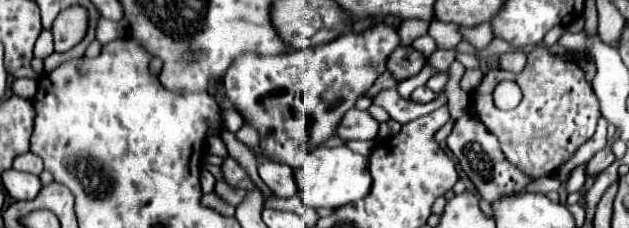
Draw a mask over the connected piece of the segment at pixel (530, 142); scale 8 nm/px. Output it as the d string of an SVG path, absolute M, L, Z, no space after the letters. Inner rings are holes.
M542 45L528 53L528 63L520 73L490 69L480 87L470 93L468 101L470 115L478 117L486 129L498 137L508 161L532 177L544 177L566 161L594 135L596 123L602 117L598 97L578 63L566 61ZM502 79L516 81L524 95L520 105L512 111L500 111L492 101L492 91Z

